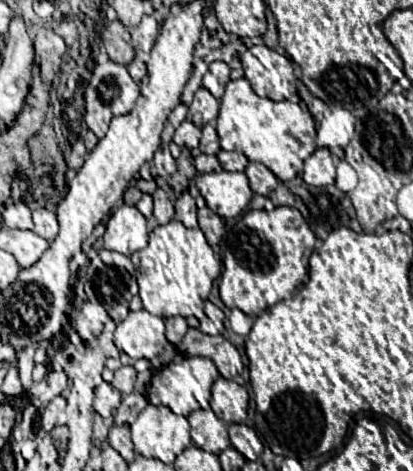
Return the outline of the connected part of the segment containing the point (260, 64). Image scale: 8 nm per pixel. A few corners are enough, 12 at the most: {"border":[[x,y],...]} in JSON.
{"border":[[265,44],[241,56],[261,98],[297,100],[295,66]]}

